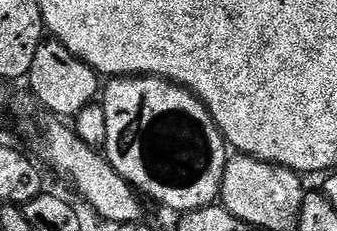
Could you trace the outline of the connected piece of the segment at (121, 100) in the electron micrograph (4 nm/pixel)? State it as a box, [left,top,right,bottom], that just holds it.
[99,75,227,213]

